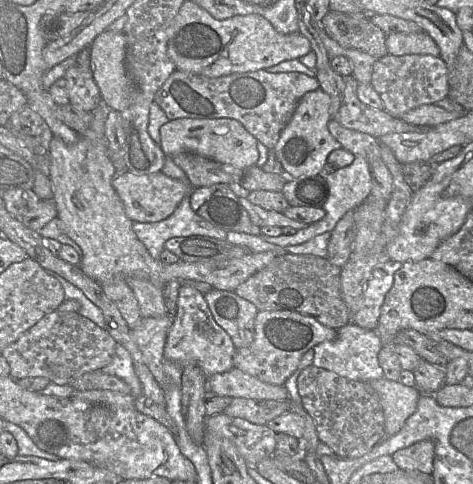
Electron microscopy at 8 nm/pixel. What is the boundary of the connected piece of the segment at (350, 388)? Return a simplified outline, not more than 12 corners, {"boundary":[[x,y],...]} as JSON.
{"boundary":[[310,365],[303,408],[320,442],[347,459],[385,438],[368,382]]}

